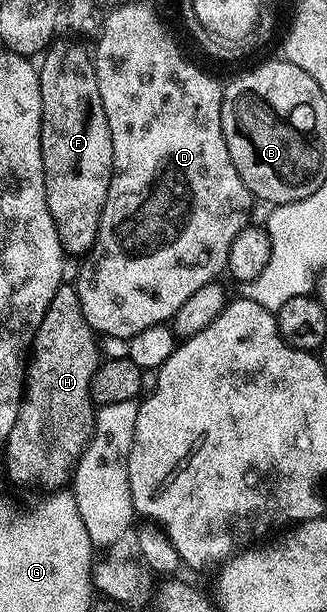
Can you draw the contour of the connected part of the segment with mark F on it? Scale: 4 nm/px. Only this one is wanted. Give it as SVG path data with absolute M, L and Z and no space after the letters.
M61 36L44 51L41 60L41 151L48 211L51 212L62 250L71 256L83 256L97 238L103 204L106 203L113 179L111 128L107 128L107 116L103 112L103 100L99 96L90 47L85 47L73 38Z

